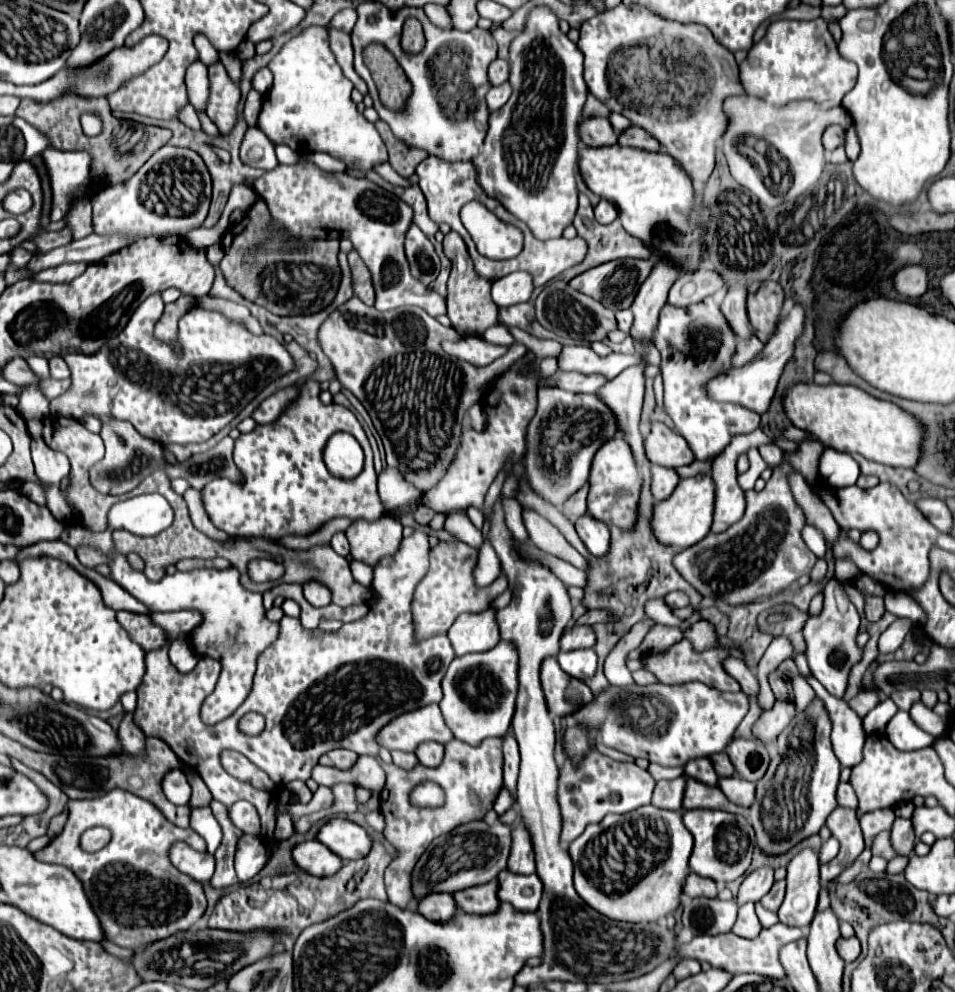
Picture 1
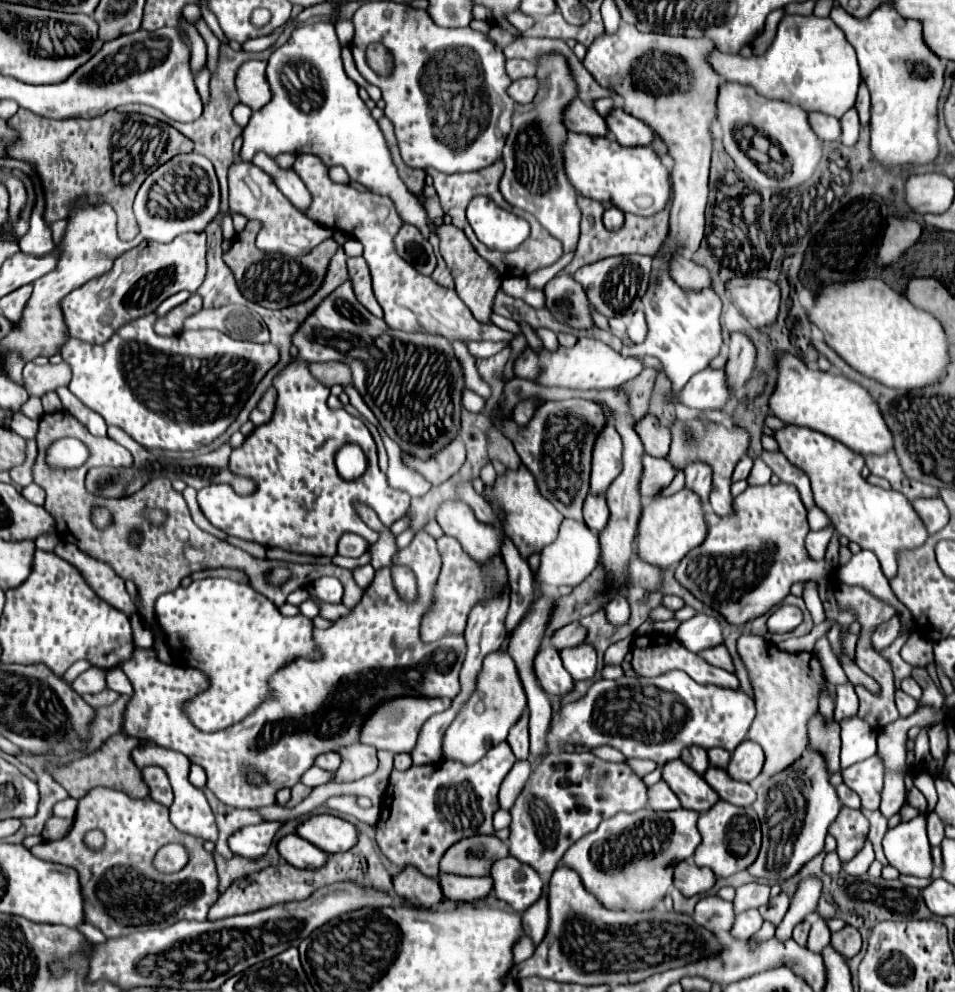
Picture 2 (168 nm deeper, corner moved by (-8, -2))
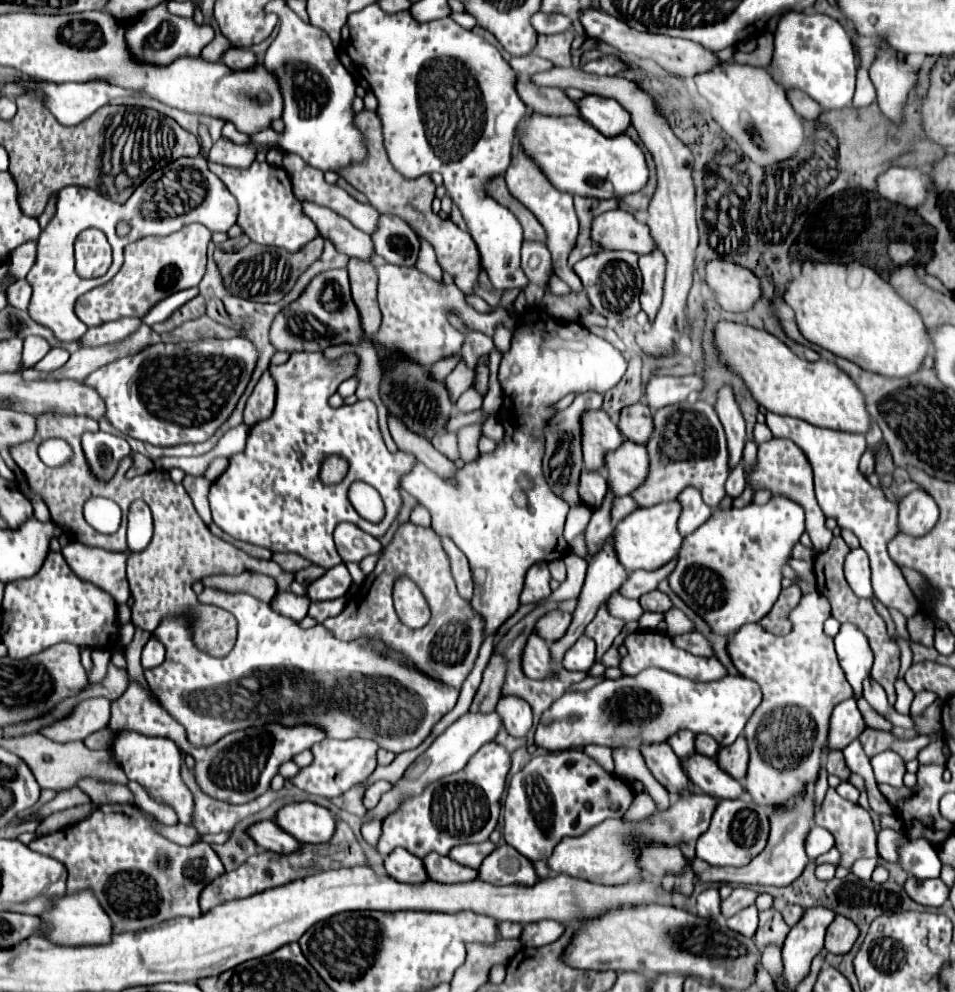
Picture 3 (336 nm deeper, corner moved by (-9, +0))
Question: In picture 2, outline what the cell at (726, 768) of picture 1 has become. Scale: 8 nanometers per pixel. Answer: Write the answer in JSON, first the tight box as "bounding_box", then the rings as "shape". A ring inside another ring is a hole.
{"bounding_box":[708,748,730,768],"shape":[[[714,748],[714,750],[708,750],[708,758],[710,758],[710,766],[726,768],[730,762],[730,752],[726,752],[722,748]]]}

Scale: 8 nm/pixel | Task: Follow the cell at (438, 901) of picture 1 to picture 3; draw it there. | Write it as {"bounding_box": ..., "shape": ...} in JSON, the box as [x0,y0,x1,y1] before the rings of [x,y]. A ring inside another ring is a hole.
{"bounding_box":[385,848,427,884],"shape":[[[395,848],[395,852],[391,852],[391,856],[385,858],[385,870],[397,882],[405,882],[405,884],[427,882],[423,860],[419,860],[417,856],[411,856],[409,852],[403,852],[403,848]]]}

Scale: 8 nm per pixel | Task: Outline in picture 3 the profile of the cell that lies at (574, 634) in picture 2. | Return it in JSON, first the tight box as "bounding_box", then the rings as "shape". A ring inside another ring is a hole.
{"bounding_box":[535,612,573,644],"shape":[[[553,612],[551,616],[545,616],[543,620],[539,620],[535,632],[547,642],[547,644],[553,644],[557,642],[559,638],[565,636],[569,624],[571,624],[573,616],[569,612]]]}

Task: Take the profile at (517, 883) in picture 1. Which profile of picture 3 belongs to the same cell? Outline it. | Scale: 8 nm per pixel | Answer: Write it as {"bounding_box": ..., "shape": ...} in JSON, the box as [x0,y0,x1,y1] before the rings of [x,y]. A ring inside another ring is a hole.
{"bounding_box":[479,844,537,886],"shape":[[[503,844],[491,852],[481,868],[479,868],[479,878],[483,878],[489,884],[495,886],[535,886],[537,884],[537,874],[525,856],[515,852],[515,848]]]}

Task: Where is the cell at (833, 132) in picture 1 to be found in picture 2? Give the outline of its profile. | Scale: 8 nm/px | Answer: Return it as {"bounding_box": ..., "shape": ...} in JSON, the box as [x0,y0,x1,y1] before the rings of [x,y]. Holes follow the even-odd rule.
{"bounding_box":[808,112,840,142],"shape":[[[808,112],[808,122],[814,128],[816,136],[826,140],[826,142],[834,142],[840,138],[840,120],[834,116],[826,116],[826,114],[818,114],[818,112]]]}

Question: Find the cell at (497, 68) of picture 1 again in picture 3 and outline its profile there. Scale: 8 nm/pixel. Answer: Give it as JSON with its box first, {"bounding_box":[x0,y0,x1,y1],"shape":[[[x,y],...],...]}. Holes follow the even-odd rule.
{"bounding_box":[509,54,553,78],"shape":[[[527,54],[527,56],[513,56],[509,60],[509,66],[515,70],[517,76],[521,78],[531,78],[533,74],[537,72],[543,72],[547,68],[553,68],[553,64],[549,60],[543,60],[539,56],[533,56],[533,54]]]}

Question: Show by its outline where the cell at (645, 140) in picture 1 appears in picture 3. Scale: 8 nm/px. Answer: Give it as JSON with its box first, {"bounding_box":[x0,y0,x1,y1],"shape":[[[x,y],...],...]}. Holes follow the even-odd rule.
{"bounding_box":[577,96,631,138],"shape":[[[585,96],[577,104],[583,108],[583,118],[589,120],[601,134],[609,138],[627,134],[631,126],[631,114],[615,98]]]}

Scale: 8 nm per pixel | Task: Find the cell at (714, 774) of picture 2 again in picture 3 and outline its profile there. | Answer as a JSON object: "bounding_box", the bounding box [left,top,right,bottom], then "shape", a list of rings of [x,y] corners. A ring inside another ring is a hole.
{"bounding_box":[683,754,745,800],"shape":[[[695,754],[695,756],[691,756],[691,760],[683,762],[683,768],[687,768],[687,774],[691,776],[691,780],[695,780],[695,786],[701,792],[705,792],[717,800],[739,798],[745,792],[743,784],[733,780],[725,770],[721,770],[717,760],[713,760],[713,758]]]}

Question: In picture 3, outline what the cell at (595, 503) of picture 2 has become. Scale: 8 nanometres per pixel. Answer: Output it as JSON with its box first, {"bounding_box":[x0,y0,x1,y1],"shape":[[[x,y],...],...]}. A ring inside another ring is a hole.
{"bounding_box":[579,472,607,506],"shape":[[[585,472],[581,476],[579,484],[579,496],[583,504],[587,506],[601,506],[607,492],[607,480],[601,476],[601,472]]]}

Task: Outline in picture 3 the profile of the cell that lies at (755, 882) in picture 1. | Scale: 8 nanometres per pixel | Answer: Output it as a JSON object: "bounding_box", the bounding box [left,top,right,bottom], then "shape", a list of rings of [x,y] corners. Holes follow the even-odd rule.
{"bounding_box":[723,886,759,918],"shape":[[[737,886],[737,888],[733,890],[733,894],[731,894],[727,900],[723,900],[723,918],[731,918],[731,916],[737,914],[739,910],[755,904],[755,898],[757,898],[757,896],[759,896],[759,894],[757,894],[755,890],[747,888],[747,886]]]}

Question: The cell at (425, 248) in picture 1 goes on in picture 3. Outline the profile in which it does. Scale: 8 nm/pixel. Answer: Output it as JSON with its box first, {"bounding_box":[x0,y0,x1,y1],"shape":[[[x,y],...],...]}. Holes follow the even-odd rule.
{"bounding_box":[373,214,419,266],"shape":[[[383,214],[379,232],[375,232],[373,242],[375,252],[387,262],[399,266],[415,266],[419,256],[419,238],[403,218]]]}

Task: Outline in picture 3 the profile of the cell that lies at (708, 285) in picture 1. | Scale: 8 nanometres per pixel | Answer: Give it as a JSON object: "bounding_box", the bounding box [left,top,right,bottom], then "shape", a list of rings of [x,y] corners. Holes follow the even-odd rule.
{"bounding_box":[593,210,657,254],"shape":[[[609,210],[593,220],[593,240],[607,250],[629,250],[635,254],[651,254],[657,250],[649,226],[635,220],[631,212]]]}

